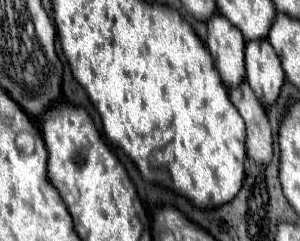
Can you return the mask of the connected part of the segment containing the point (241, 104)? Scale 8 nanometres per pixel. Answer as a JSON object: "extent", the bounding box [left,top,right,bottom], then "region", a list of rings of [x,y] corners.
{"extent":[230,81,272,163],"region":[[[248,81],[230,89],[230,101],[246,121],[246,149],[256,163],[272,161],[272,131],[264,105],[256,99]]]}

